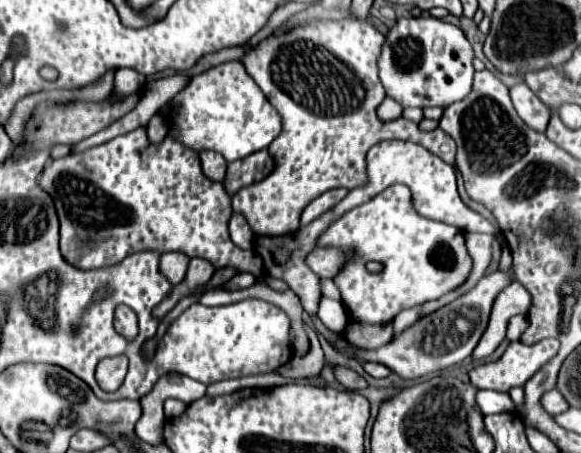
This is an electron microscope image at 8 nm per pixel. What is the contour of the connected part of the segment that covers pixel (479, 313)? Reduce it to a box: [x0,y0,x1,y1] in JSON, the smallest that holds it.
[349,268,514,379]

